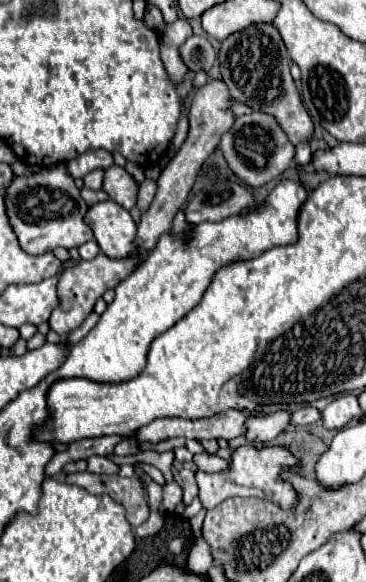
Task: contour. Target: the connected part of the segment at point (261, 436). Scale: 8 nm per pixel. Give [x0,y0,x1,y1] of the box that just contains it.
[247,410,291,444]

